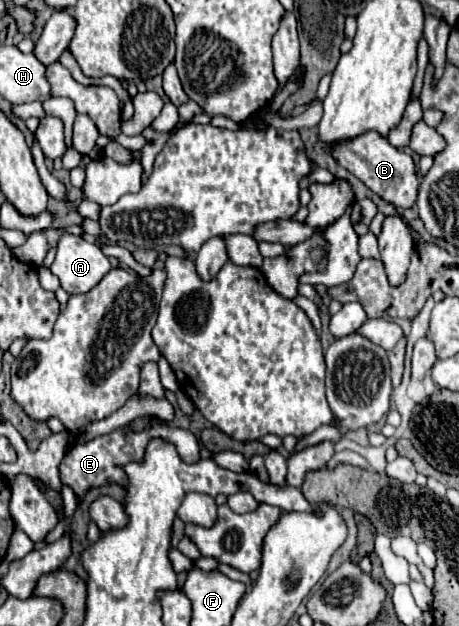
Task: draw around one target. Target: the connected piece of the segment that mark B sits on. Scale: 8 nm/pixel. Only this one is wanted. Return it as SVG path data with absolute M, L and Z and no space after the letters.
M366 132L358 138L354 138L354 140L340 142L338 146L330 148L330 154L338 160L340 166L344 166L350 174L360 178L384 202L396 206L396 210L408 210L408 208L414 206L414 202L418 198L418 184L420 184L416 164L412 160L412 156L408 156L400 148L394 148L380 134Z

